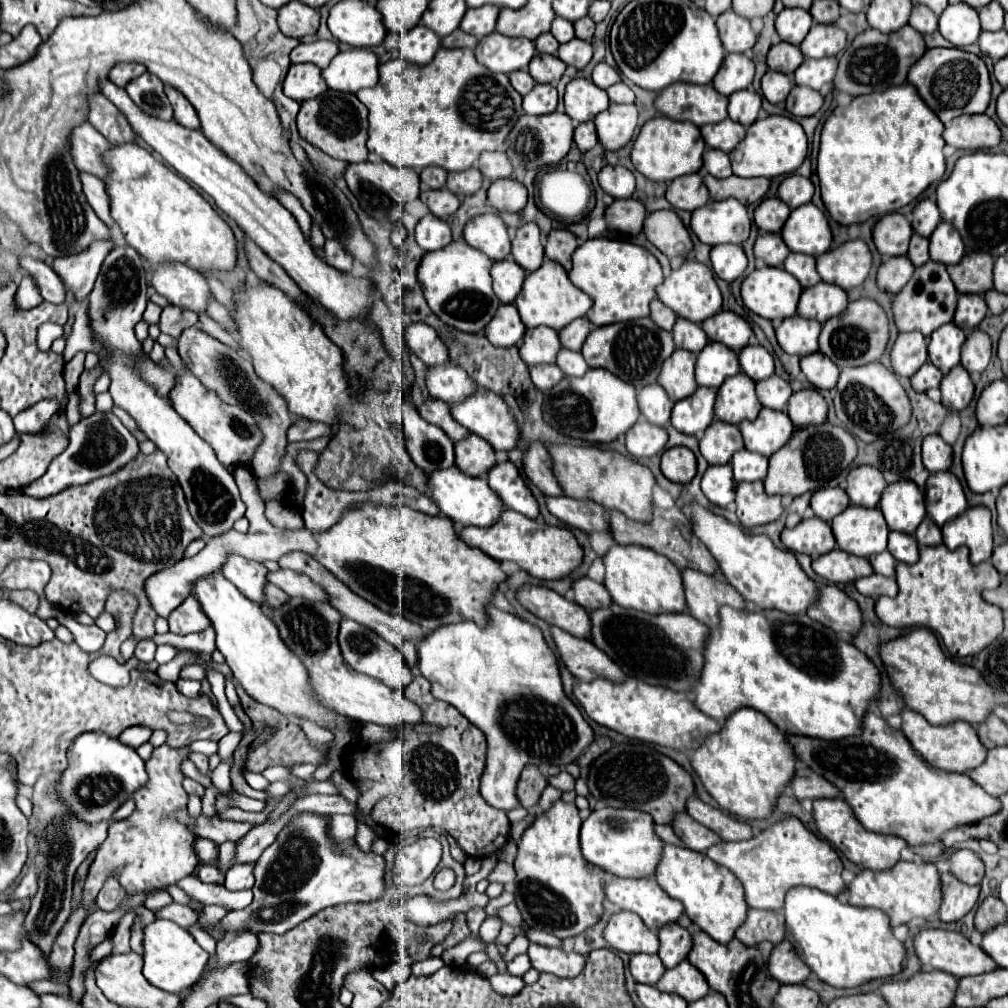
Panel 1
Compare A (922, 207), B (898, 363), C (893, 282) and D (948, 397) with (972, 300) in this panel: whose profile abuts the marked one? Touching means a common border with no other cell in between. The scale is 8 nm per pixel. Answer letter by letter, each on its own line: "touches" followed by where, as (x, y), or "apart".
A: apart
B: apart
C: apart
D: apart

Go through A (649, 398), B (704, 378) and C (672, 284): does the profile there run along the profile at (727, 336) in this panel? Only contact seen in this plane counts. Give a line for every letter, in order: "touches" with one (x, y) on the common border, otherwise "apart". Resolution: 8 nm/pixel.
A: apart
B: touches (724, 344)
C: touches (711, 315)

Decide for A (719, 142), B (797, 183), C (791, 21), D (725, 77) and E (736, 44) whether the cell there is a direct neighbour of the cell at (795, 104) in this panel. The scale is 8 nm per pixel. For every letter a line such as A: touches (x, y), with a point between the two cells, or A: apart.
A: apart
B: apart
C: apart
D: apart
E: apart

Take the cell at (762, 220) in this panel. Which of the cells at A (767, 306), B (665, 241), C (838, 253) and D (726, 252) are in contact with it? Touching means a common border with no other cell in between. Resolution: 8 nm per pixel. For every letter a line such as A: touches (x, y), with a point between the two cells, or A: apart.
A: apart
B: apart
C: apart
D: apart

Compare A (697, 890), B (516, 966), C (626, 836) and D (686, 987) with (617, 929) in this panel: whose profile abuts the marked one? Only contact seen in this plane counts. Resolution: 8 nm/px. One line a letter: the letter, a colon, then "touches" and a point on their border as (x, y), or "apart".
A: apart
B: apart
C: apart
D: apart

